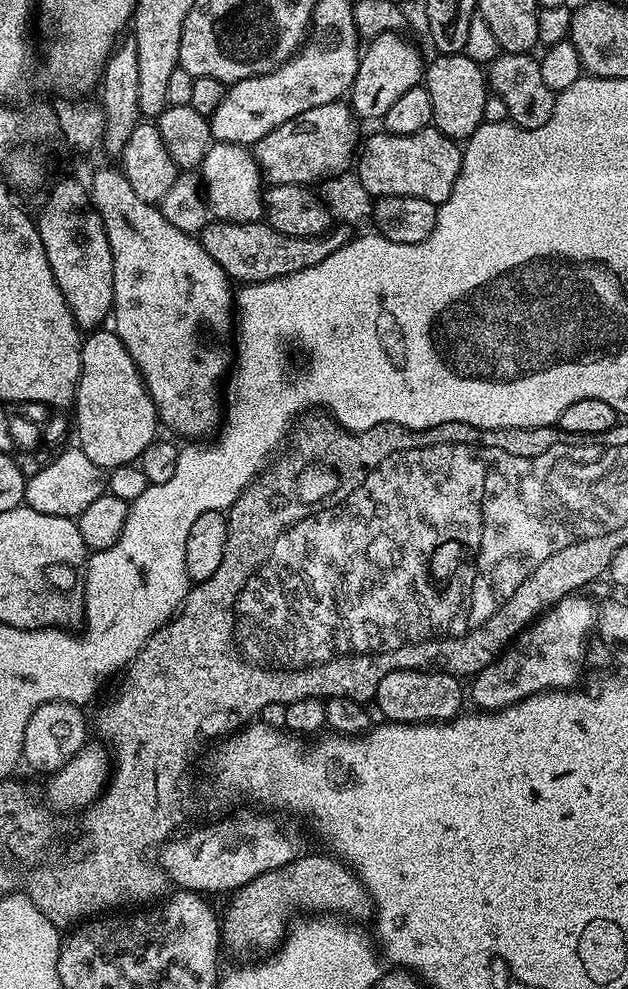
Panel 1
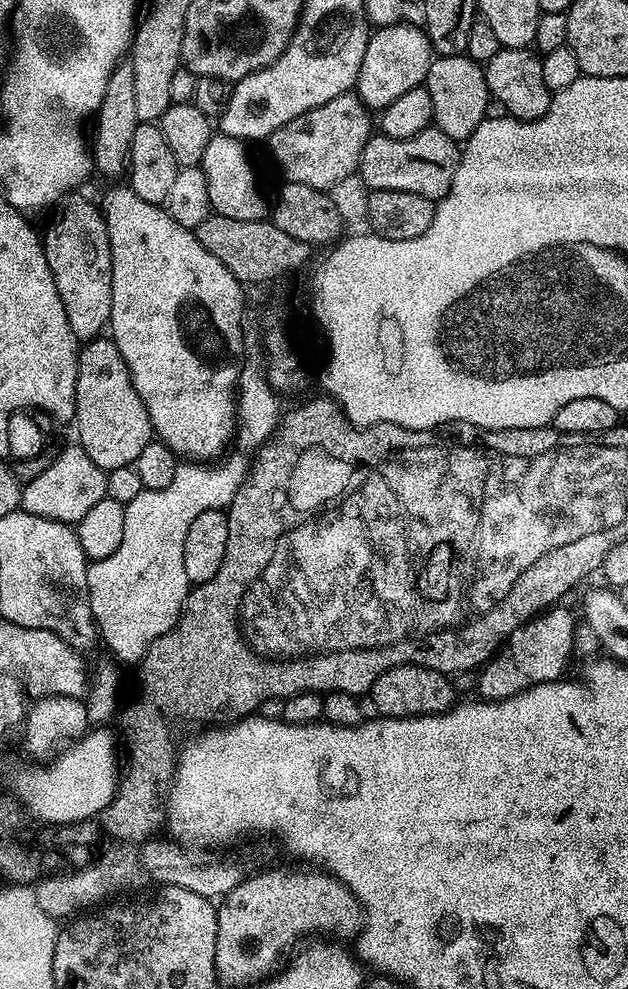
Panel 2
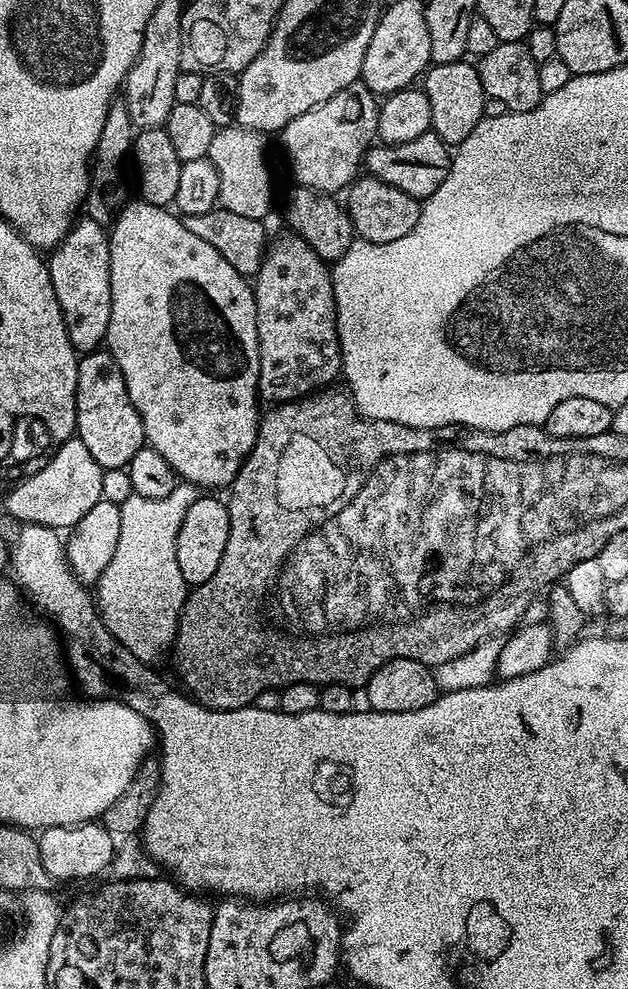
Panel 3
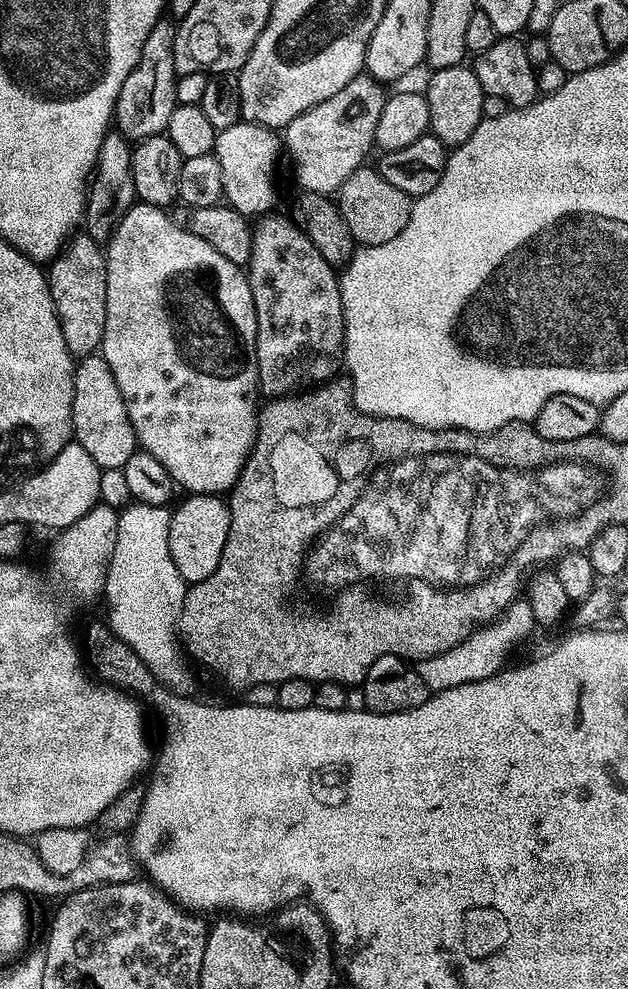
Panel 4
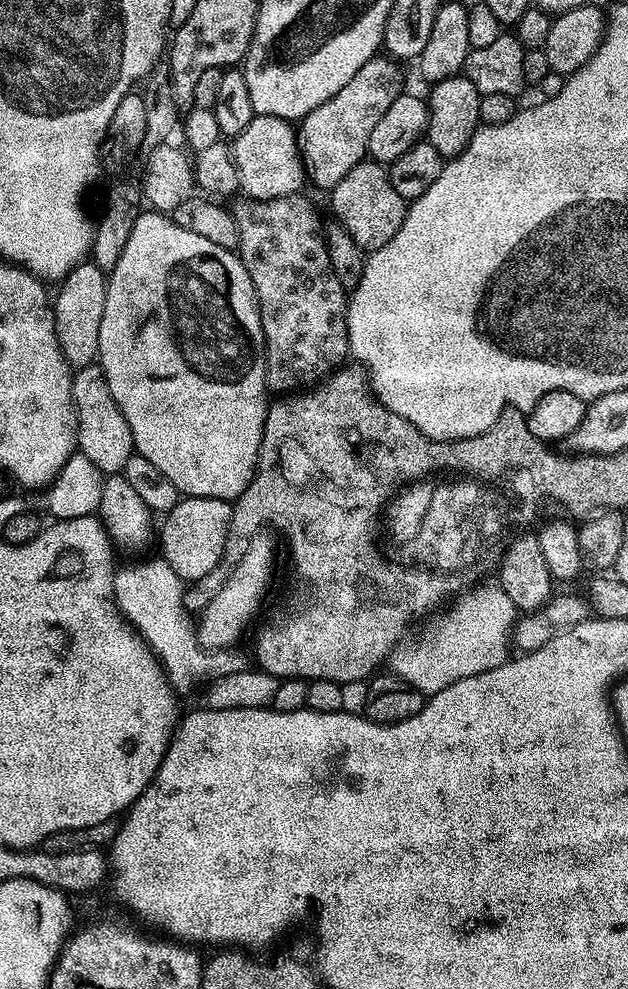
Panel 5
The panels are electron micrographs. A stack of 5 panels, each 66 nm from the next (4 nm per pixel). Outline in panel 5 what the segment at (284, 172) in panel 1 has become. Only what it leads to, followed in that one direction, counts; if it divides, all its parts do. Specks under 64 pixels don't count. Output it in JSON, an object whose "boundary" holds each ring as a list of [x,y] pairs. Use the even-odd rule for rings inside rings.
{"boundary":[[[373,58],[322,106],[318,106],[298,124],[298,143],[307,179],[331,190],[354,166],[368,156],[368,143],[374,126],[386,114],[390,102],[402,94],[400,72],[389,59]]]}

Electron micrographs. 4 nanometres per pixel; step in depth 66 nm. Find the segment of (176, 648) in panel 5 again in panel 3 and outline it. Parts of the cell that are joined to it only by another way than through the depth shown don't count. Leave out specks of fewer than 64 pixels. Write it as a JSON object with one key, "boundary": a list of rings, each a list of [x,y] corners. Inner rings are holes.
{"boundary":[[[187,482],[177,483],[166,498],[142,498],[133,494],[122,501],[120,517],[122,527],[118,530],[118,546],[114,546],[114,558],[110,558],[110,566],[102,570],[99,580],[94,585],[94,600],[98,605],[98,615],[104,625],[134,654],[139,660],[153,662],[164,651],[169,651],[176,635],[176,625],[180,623],[180,609],[188,599],[189,589],[182,578],[182,570],[178,570],[176,557],[176,535],[182,526],[182,518],[186,518],[186,510],[196,501],[198,492]]]}

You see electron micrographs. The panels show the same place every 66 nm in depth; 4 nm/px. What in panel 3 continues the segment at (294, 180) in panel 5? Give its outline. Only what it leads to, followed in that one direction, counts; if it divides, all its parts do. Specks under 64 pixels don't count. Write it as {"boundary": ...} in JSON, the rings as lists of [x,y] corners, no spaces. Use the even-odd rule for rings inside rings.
{"boundary":[[[229,126],[216,131],[207,155],[218,170],[219,203],[234,214],[258,221],[263,221],[264,215],[272,208],[272,172],[268,169],[264,140],[265,137],[253,128]]]}

